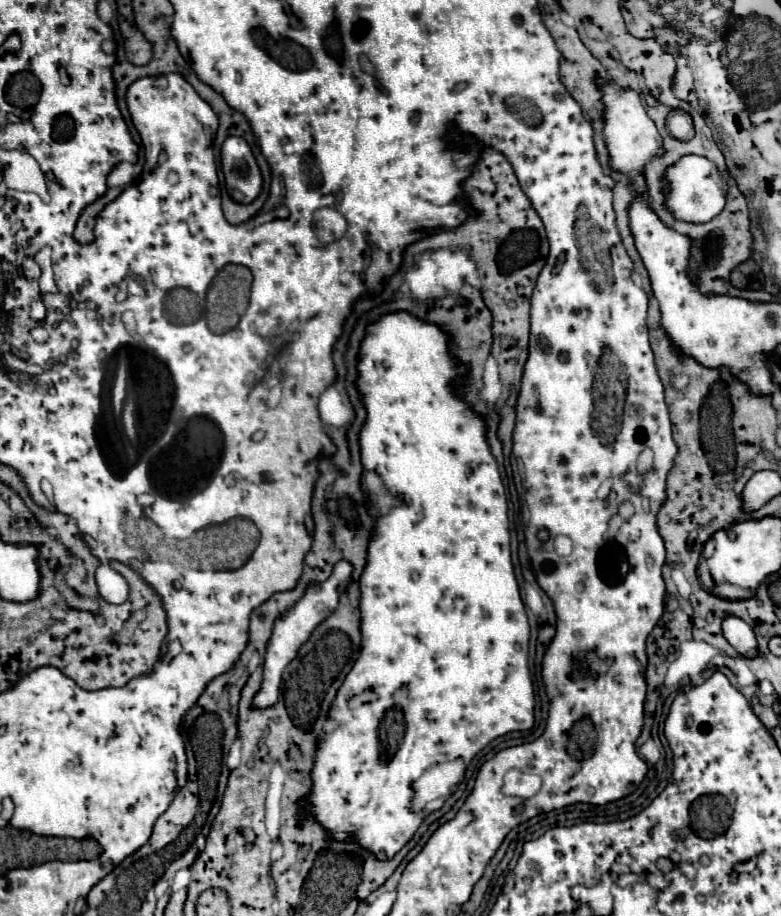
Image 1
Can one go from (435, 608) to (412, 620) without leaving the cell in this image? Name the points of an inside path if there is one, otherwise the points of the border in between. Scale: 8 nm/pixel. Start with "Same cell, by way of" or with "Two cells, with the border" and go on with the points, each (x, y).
Same cell, by way of (421, 611)

